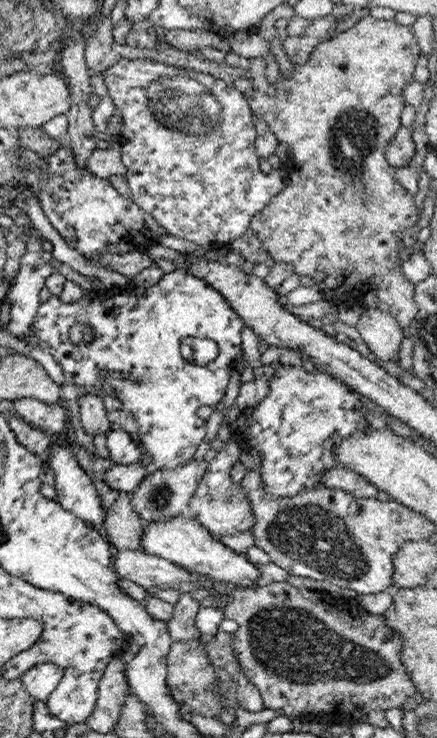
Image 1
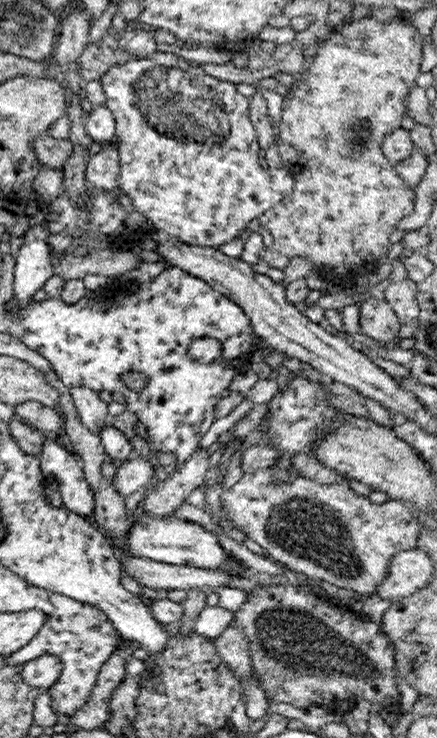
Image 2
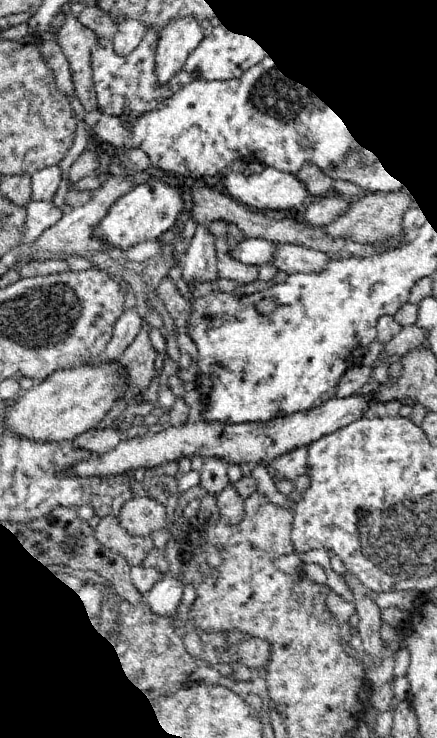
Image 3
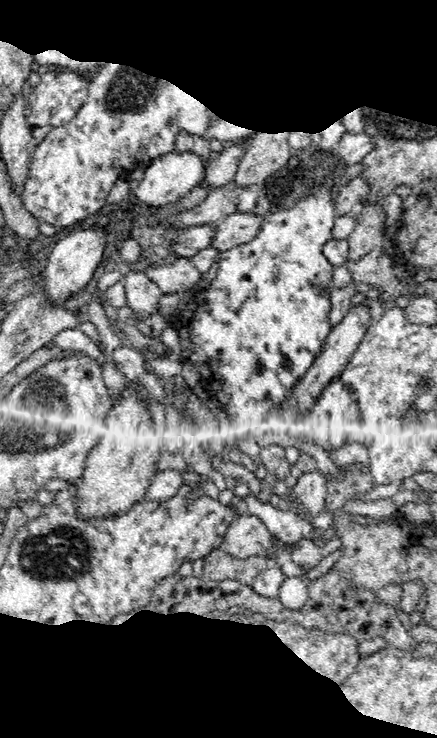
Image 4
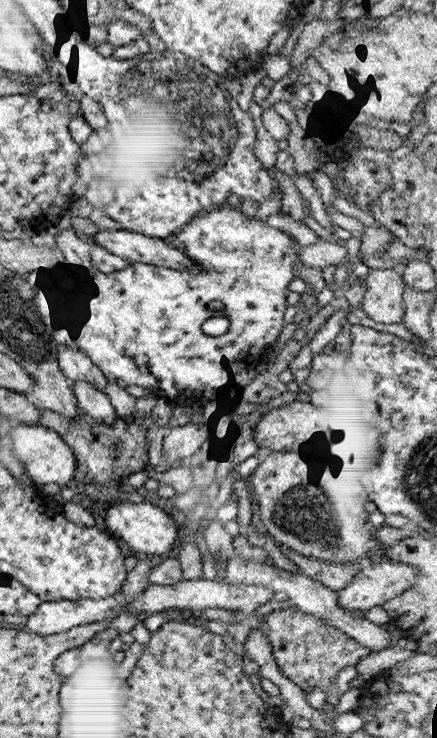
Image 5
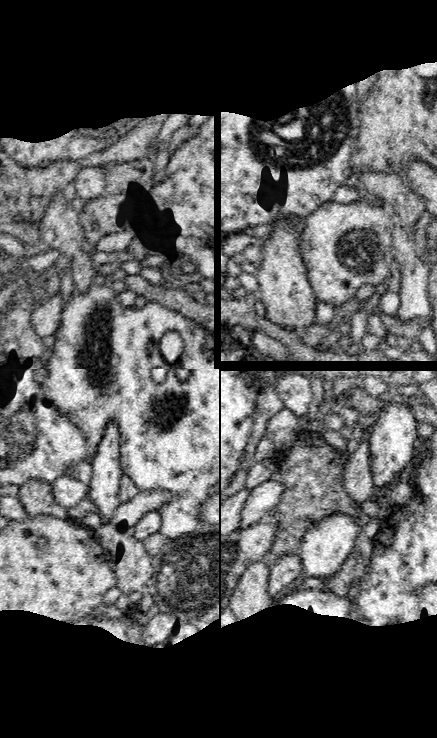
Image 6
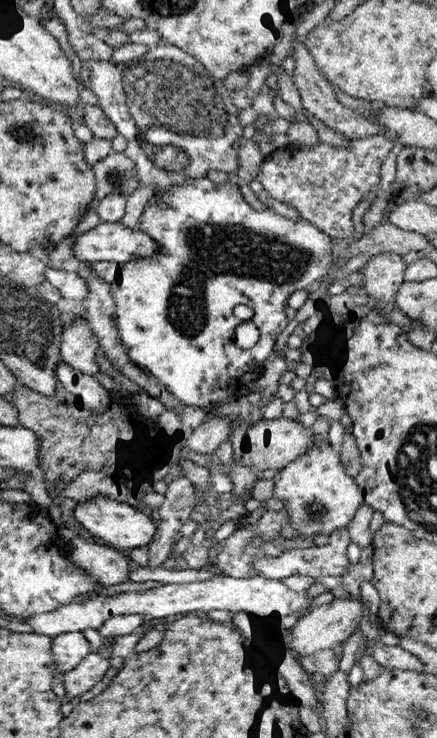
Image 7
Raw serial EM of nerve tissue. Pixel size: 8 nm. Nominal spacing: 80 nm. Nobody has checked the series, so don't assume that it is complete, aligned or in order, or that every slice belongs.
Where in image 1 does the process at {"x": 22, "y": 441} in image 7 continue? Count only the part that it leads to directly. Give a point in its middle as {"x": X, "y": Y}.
{"x": 75, "y": 493}

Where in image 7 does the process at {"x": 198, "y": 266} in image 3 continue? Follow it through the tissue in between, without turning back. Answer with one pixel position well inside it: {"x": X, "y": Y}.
{"x": 214, "y": 432}

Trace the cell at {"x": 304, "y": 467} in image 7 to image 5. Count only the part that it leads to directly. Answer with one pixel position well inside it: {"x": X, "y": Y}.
{"x": 317, "y": 508}

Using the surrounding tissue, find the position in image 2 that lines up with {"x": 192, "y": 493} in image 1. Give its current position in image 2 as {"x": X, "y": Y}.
{"x": 188, "y": 495}

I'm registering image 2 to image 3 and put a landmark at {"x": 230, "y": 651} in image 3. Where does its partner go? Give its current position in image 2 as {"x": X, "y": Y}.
{"x": 410, "y": 160}

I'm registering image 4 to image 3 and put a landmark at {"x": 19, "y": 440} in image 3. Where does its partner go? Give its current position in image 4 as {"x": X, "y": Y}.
{"x": 90, "y": 535}

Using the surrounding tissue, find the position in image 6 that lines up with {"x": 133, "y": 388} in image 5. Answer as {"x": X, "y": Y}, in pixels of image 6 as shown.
{"x": 250, "y": 461}

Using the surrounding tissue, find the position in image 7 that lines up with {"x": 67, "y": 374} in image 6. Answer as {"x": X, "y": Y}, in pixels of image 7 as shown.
{"x": 224, "y": 215}

